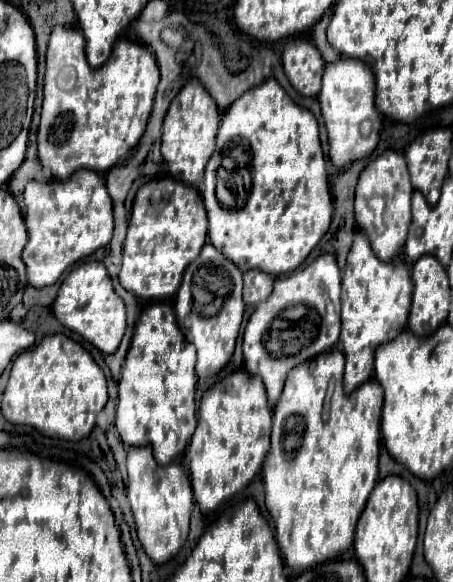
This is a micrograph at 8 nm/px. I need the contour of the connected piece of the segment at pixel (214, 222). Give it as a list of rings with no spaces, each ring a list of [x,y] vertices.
[[[268,78],[262,84],[244,92],[240,100],[232,102],[224,110],[220,132],[218,132],[218,150],[226,150],[228,142],[238,140],[238,138],[242,138],[244,146],[248,144],[252,152],[250,184],[246,186],[242,206],[226,208],[216,198],[216,166],[206,168],[204,182],[200,184],[200,194],[204,198],[206,212],[208,212],[208,238],[210,242],[214,238],[212,244],[228,260],[232,260],[242,272],[252,270],[252,268],[260,268],[262,272],[272,274],[272,276],[292,272],[304,262],[304,258],[312,252],[312,248],[326,234],[330,220],[332,220],[332,212],[334,212],[328,172],[326,172],[326,160],[322,154],[320,138],[318,138],[318,122],[308,108],[302,108],[290,100],[284,88],[274,78]]]

